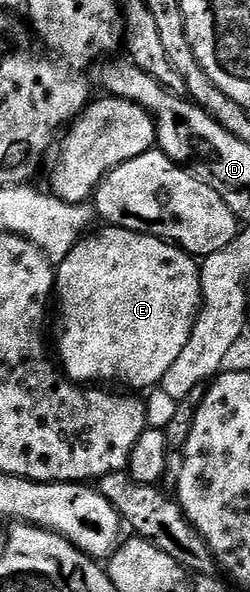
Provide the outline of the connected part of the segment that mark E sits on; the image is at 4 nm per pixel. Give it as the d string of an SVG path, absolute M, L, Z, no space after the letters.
M104 228L101 234L89 233L81 238L80 243L66 257L59 259L56 272L55 297L60 302L60 339L54 342L58 351L58 362L65 374L77 384L112 384L108 382L120 381L124 388L131 388L133 391L151 391L159 387L160 382L170 372L174 360L186 348L186 340L190 340L190 332L196 323L196 317L200 315L202 299L200 297L200 268L201 263L179 246L174 246L163 238L155 238L152 234L139 234L133 230L122 230L119 228Z

